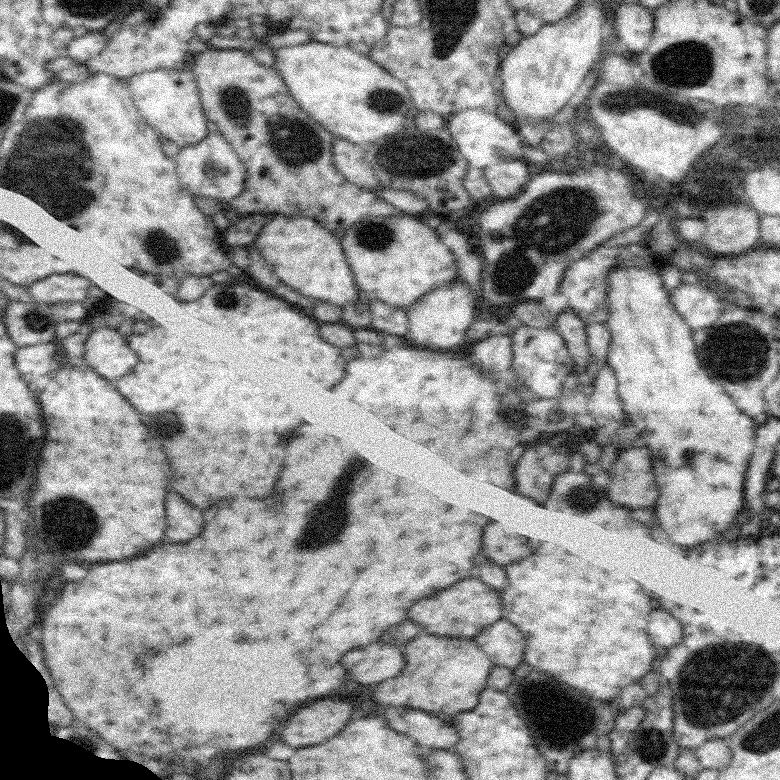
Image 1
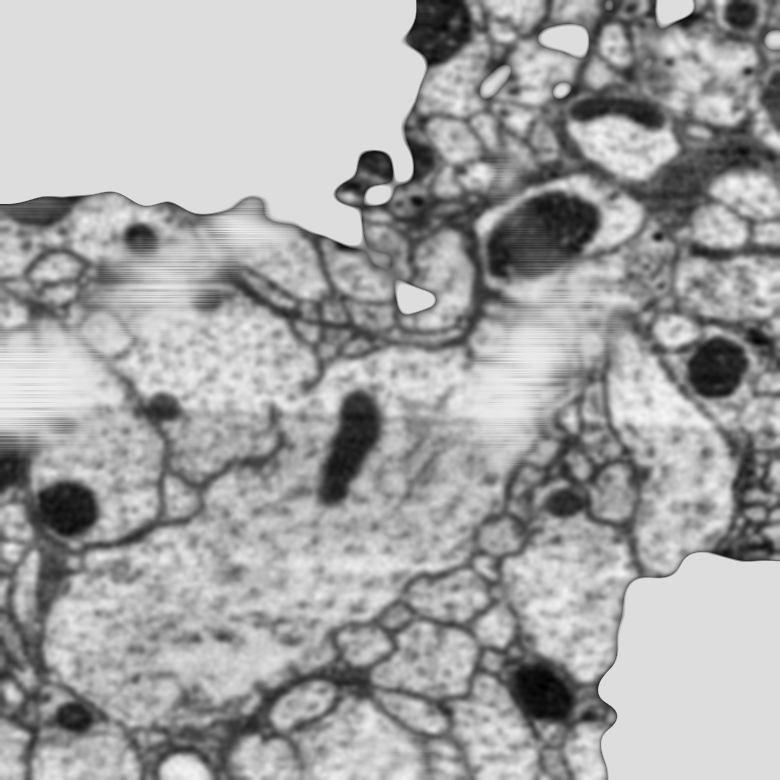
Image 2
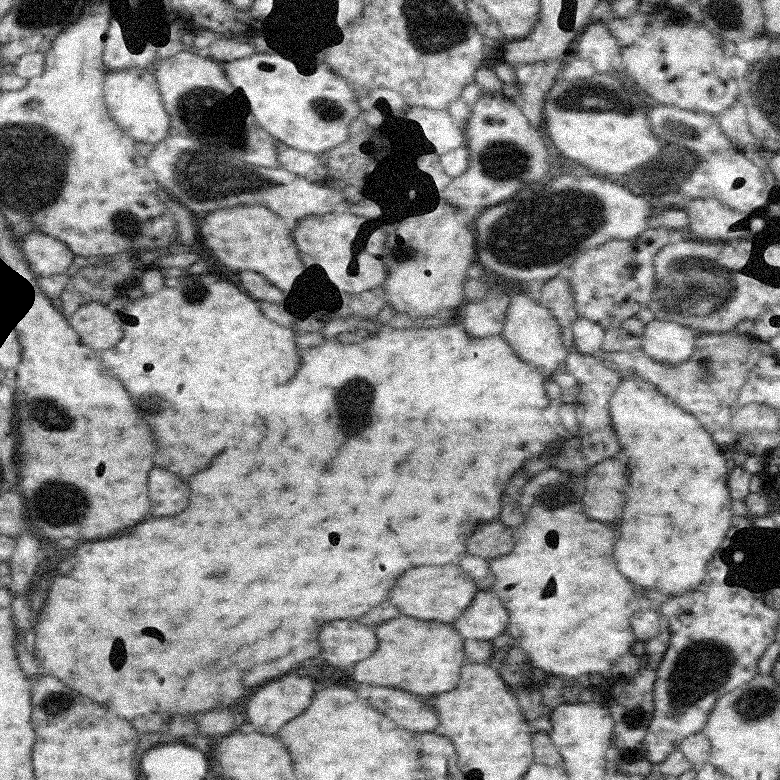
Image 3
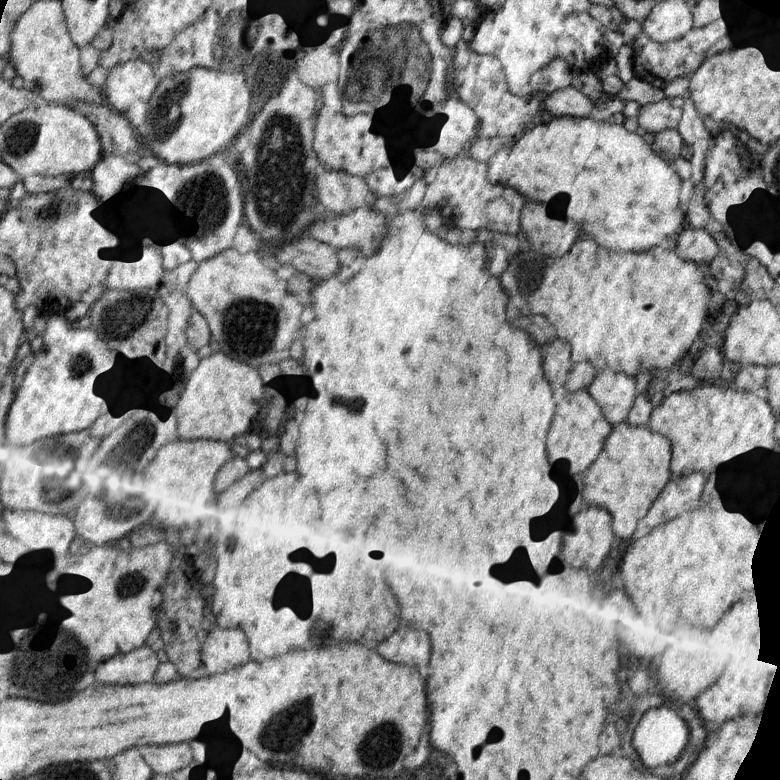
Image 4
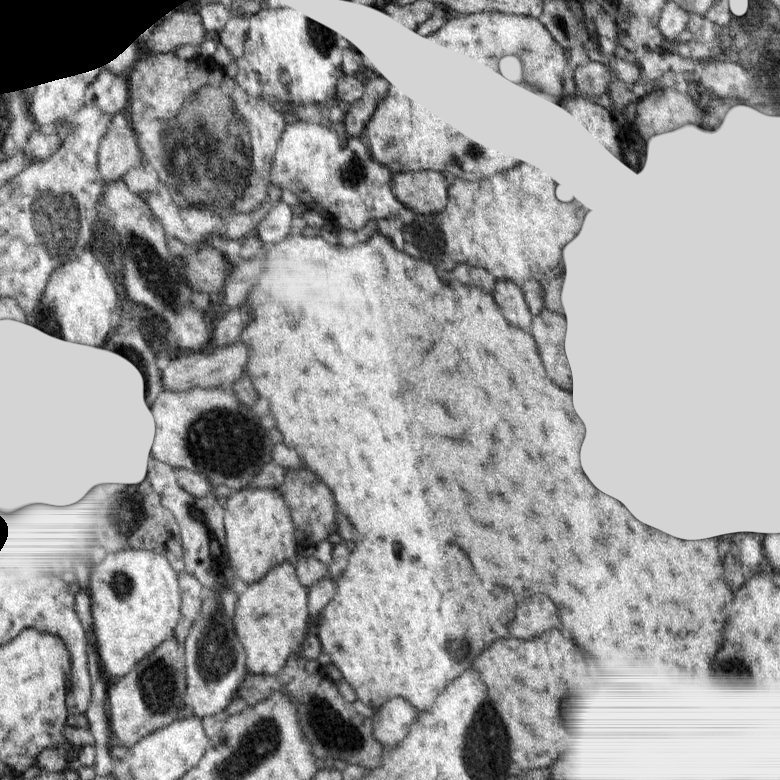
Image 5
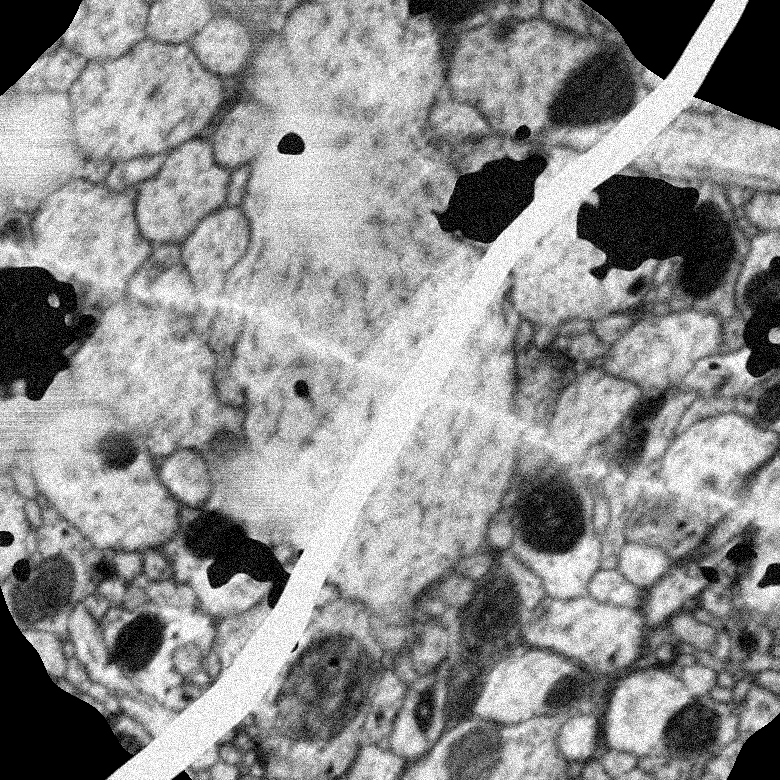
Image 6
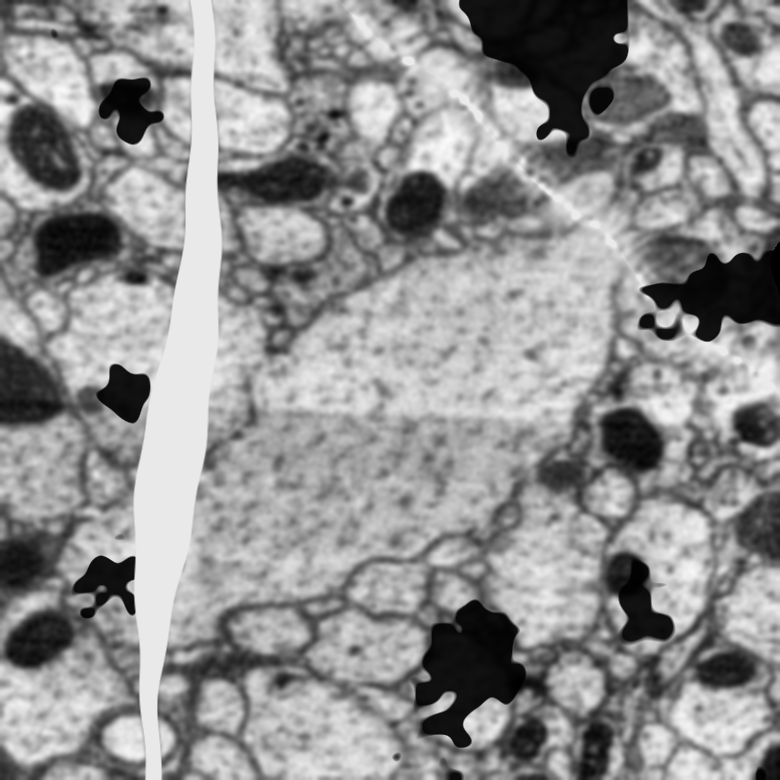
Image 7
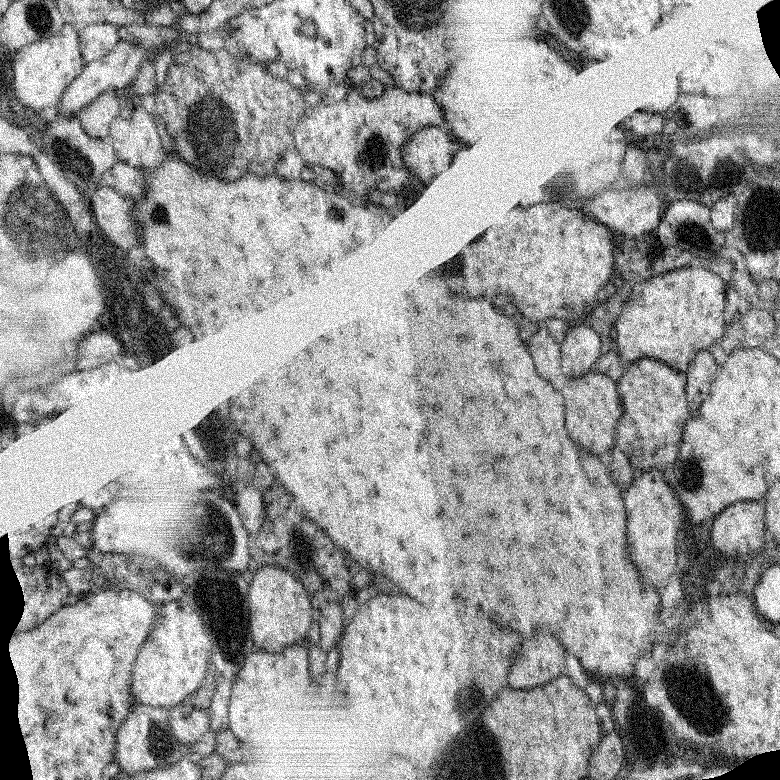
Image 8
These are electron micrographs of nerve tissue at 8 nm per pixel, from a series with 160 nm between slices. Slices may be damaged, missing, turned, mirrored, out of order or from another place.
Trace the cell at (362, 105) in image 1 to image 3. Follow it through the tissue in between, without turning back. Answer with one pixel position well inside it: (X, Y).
(302, 103)

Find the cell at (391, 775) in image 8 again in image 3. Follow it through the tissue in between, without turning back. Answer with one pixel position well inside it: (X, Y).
(98, 327)

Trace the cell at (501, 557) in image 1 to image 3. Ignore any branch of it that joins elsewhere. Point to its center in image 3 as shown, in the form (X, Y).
(493, 540)

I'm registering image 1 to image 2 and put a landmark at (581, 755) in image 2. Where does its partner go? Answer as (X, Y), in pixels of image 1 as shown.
(576, 765)

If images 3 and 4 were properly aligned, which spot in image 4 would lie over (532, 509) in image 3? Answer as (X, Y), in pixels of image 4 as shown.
(542, 298)

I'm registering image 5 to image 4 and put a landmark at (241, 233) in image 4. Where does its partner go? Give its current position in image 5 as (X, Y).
(178, 362)

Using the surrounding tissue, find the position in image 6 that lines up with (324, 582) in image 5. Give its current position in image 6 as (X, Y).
(575, 338)

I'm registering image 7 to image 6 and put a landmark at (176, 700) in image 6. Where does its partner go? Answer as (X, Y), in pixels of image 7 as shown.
(778, 348)

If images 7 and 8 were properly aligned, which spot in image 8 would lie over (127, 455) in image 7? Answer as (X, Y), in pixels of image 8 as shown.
(509, 631)

